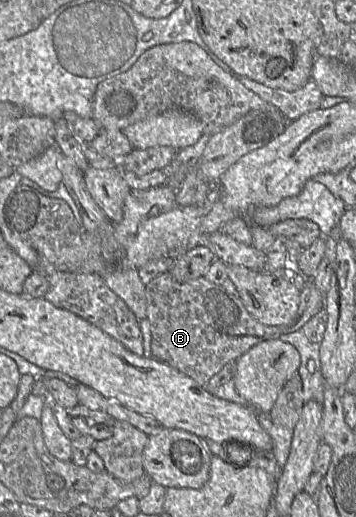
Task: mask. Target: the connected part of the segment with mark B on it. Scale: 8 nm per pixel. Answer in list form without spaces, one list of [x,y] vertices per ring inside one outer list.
[[[164,272],[145,284],[147,300],[146,319],[151,329],[152,356],[184,373],[199,385],[206,386],[212,376],[217,374],[227,363],[237,361],[253,346],[266,340],[279,339],[281,335],[302,330],[303,326],[317,313],[324,309],[325,295],[311,279],[307,280],[300,294],[300,304],[296,318],[288,325],[268,326],[258,322],[246,310],[239,296],[226,292],[221,285],[208,281],[204,276],[179,283],[169,272]]]

